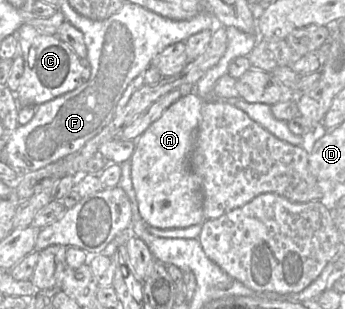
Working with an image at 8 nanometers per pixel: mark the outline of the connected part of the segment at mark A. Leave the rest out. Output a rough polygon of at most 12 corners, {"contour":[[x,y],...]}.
{"contour":[[181,96],[135,140],[131,181],[152,227],[206,220],[189,163],[204,101]]}

